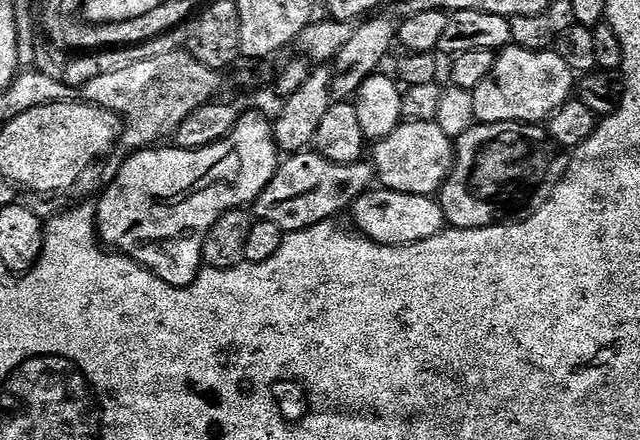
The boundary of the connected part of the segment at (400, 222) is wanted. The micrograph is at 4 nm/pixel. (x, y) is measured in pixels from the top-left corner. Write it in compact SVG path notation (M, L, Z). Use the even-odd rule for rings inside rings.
M381 185L366 191L361 197L354 202L352 208L354 214L353 226L367 238L375 239L377 243L387 243L393 247L403 243L419 243L420 241L439 235L447 226L446 215L442 212L441 202L437 198L429 195L417 195L416 193L404 193L393 191L391 187Z

